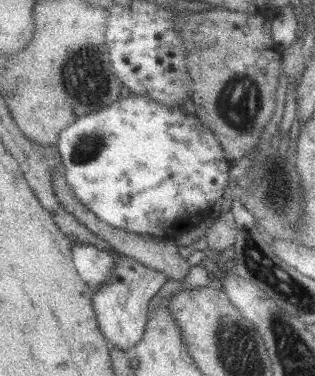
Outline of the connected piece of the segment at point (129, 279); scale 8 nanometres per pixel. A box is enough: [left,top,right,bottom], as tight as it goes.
[91,248,167,353]

